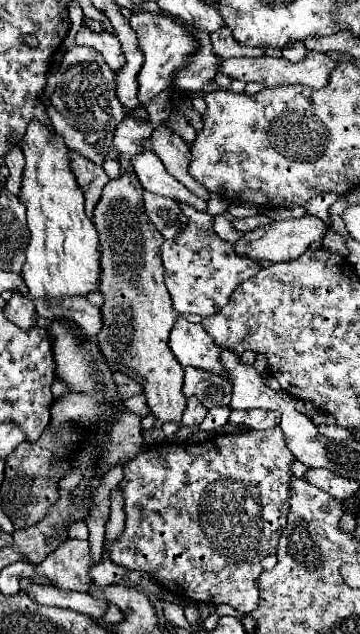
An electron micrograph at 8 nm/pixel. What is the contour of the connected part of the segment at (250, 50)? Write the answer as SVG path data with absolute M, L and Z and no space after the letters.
M227 25L211 33L211 41L213 41L213 53L219 57L259 57L263 55L259 47L247 47L247 45L237 43Z

